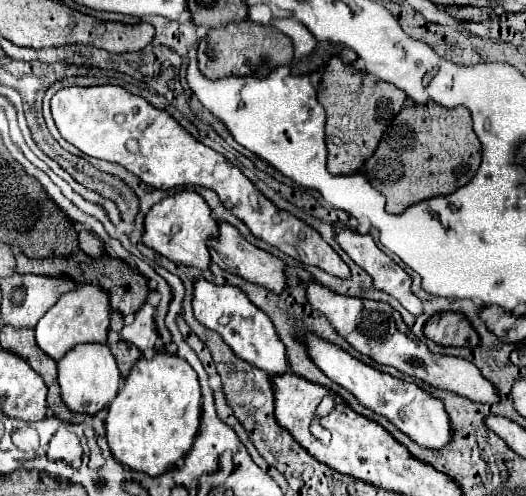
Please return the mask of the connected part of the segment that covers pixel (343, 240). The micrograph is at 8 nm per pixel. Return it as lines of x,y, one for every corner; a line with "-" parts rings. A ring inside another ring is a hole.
345,230
345,232
337,234
335,238
337,238
339,246
349,254
349,258
351,258
357,266
361,266
361,268
373,278
373,284
375,284
377,290
383,290
383,292
391,294
393,298
397,298
397,300
403,304
403,308
409,310
411,314
421,314
421,312
423,312
421,300
411,292
411,276
409,276
399,264
395,264
387,254
383,254
383,252
377,248
377,244
373,242
371,234
365,234
365,236
363,236
363,234
355,232
355,230

